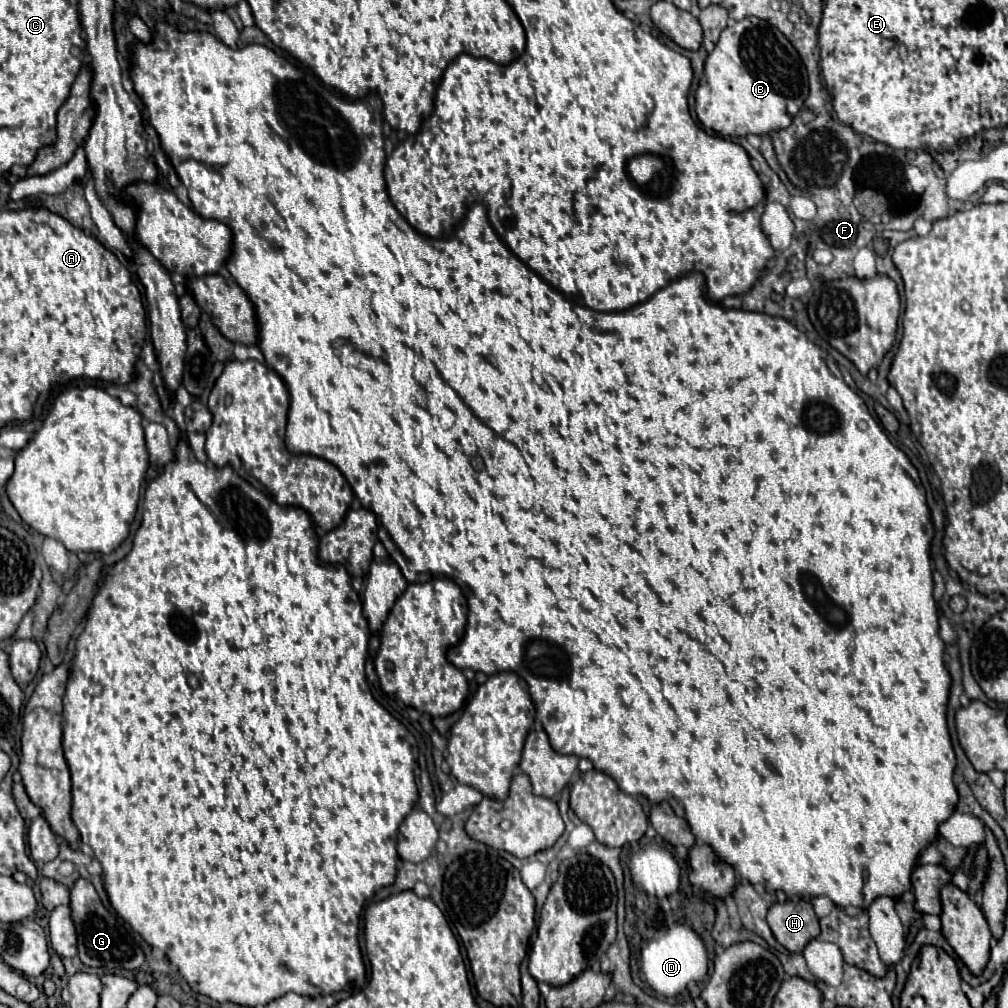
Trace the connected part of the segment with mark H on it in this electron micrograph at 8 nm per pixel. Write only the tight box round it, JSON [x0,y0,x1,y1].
[767,899,819,953]

